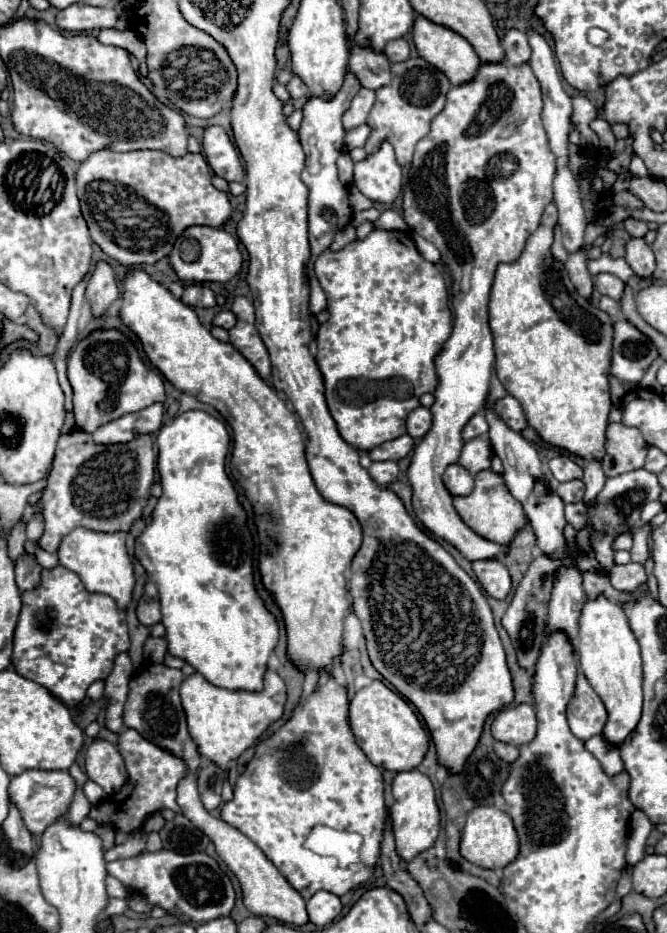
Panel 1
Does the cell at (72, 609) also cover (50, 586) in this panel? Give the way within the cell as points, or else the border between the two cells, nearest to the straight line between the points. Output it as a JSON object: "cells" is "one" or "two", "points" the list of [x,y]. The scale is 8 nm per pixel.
{"cells":"one","points":[[71,610]]}

